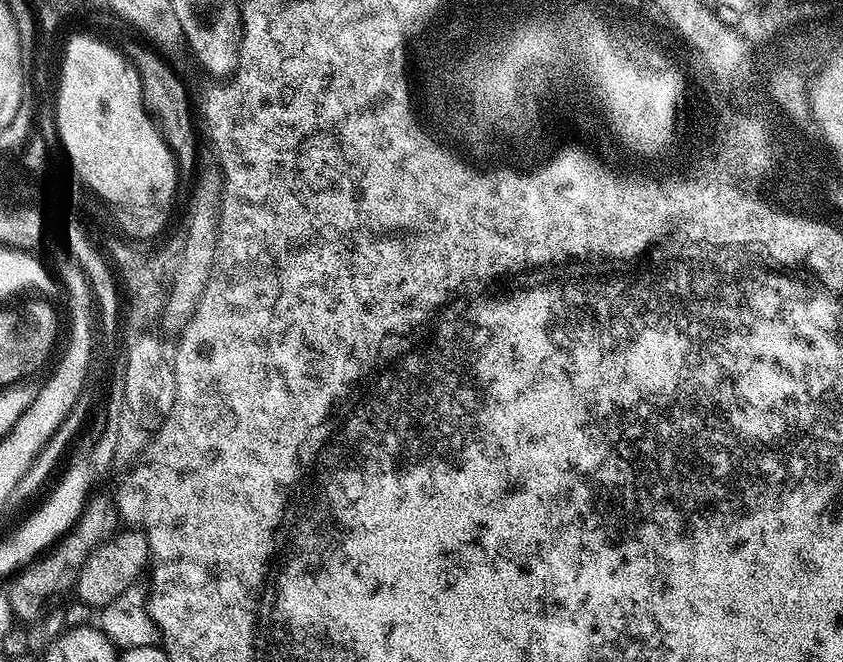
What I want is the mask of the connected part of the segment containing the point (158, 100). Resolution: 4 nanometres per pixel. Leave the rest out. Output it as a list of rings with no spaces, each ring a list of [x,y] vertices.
[[[134,40],[121,42],[121,52],[135,67],[142,86],[144,108],[156,121],[160,136],[176,159],[177,183],[182,186],[186,183],[189,185],[192,180],[189,175],[196,162],[196,138],[192,128],[186,88],[179,76],[162,60],[164,58],[157,51],[141,41],[138,42]]]

